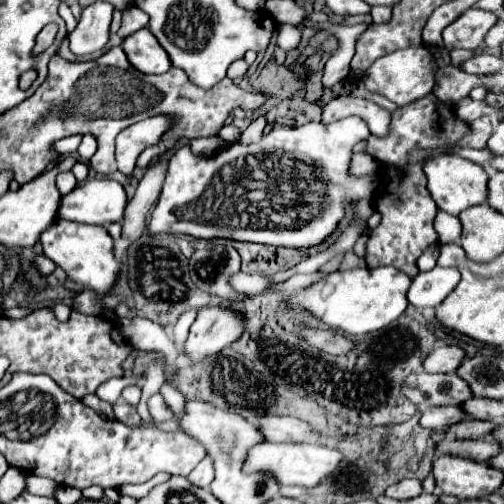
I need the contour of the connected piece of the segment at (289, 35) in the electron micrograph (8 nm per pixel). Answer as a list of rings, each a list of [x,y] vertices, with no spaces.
[[[275,23],[275,31],[277,31],[277,45],[279,45],[283,51],[295,49],[295,47],[299,45],[299,39],[301,39],[301,29],[299,29],[299,27]]]

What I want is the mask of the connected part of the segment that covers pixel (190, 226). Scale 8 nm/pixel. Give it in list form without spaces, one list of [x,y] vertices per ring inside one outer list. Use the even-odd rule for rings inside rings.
[[[353,115],[331,125],[307,123],[301,127],[275,127],[255,145],[233,143],[219,149],[213,157],[195,155],[185,145],[170,157],[147,231],[203,239],[227,237],[279,247],[319,245],[335,231],[343,217],[343,203],[371,197],[377,189],[375,175],[349,175],[353,155],[351,137],[369,135],[363,123],[361,117]],[[211,175],[217,183],[215,193],[204,193]],[[177,209],[179,217],[175,213]]]

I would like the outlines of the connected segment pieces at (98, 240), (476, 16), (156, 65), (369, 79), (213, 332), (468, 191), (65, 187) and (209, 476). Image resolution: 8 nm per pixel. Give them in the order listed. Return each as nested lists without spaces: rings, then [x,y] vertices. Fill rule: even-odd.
[[[57,219],[49,231],[41,233],[39,241],[43,245],[43,255],[59,265],[73,281],[91,287],[99,297],[109,293],[121,263],[113,255],[113,239],[105,227]]]
[[[467,9],[457,21],[445,27],[443,31],[443,41],[445,49],[479,49],[483,47],[483,39],[487,31],[495,25],[497,15],[493,11],[483,11],[483,9]]]
[[[147,27],[129,35],[123,41],[123,51],[129,63],[133,63],[133,67],[137,67],[137,71],[141,73],[161,75],[171,67],[167,53],[163,51],[163,47],[157,43],[157,39],[151,35]]]
[[[407,47],[407,49],[399,49],[377,59],[369,67],[367,75],[363,77],[363,83],[367,91],[383,95],[395,105],[407,105],[413,99],[419,99],[421,95],[427,95],[433,91],[435,71],[437,71],[437,63],[433,59],[433,53],[427,47]]]
[[[205,307],[197,313],[183,351],[189,353],[191,363],[197,363],[207,355],[215,355],[241,337],[245,323],[247,317],[231,307]]]
[[[457,153],[429,157],[425,161],[425,175],[429,179],[427,189],[433,197],[433,201],[437,203],[439,209],[443,209],[451,215],[459,215],[467,207],[485,203],[485,199],[487,199],[487,173],[485,173],[485,169],[479,167],[477,163],[471,163],[463,157],[459,157]]]
[[[59,173],[57,175],[57,189],[61,191],[61,195],[67,195],[69,191],[73,191],[77,185],[77,179],[73,173]]]
[[[205,457],[187,477],[193,485],[197,487],[209,487],[211,481],[213,481],[213,461],[211,457]]]

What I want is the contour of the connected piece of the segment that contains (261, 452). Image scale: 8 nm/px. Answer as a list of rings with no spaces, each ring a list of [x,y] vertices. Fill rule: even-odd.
[[[261,443],[255,445],[249,451],[247,463],[245,463],[245,471],[269,471],[277,477],[277,481],[281,485],[303,485],[303,487],[317,487],[317,483],[321,483],[321,479],[327,479],[329,475],[333,475],[333,471],[339,469],[343,461],[341,451],[329,449],[325,445],[317,445],[317,443]]]

